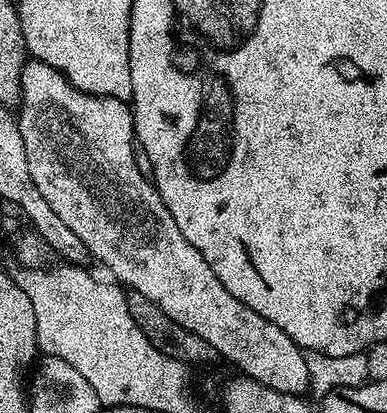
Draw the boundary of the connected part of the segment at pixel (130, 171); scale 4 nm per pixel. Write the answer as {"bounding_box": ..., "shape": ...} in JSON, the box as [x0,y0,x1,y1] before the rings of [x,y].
{"bounding_box":[17,60,311,395],"shape":[[[28,60],[21,72],[17,121],[33,183],[37,184],[38,191],[49,207],[84,242],[92,259],[95,257],[97,261],[104,262],[124,287],[141,292],[141,296],[153,300],[153,304],[157,304],[157,308],[161,308],[169,320],[177,320],[181,328],[197,332],[201,340],[209,340],[216,355],[232,362],[240,375],[246,375],[277,392],[302,395],[308,389],[311,377],[304,351],[293,340],[289,340],[289,336],[285,336],[277,324],[269,324],[265,316],[257,316],[253,308],[241,304],[237,296],[228,292],[225,284],[217,280],[213,268],[205,264],[205,256],[201,256],[201,252],[197,252],[197,248],[193,248],[193,244],[181,236],[177,220],[169,216],[169,208],[165,208],[161,196],[155,191],[155,183],[145,173],[137,157],[133,110],[124,99],[86,94],[76,88],[60,70],[54,70],[44,62]]]}

